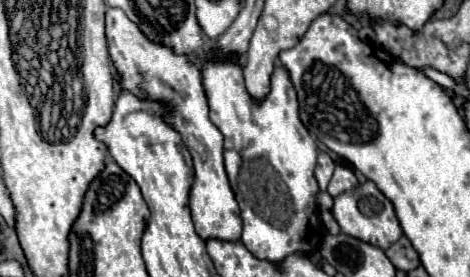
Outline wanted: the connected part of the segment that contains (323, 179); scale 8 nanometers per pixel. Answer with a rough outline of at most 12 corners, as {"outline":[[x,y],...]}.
{"outline":[[321,152],[315,168],[321,190],[333,176],[335,162]]}

